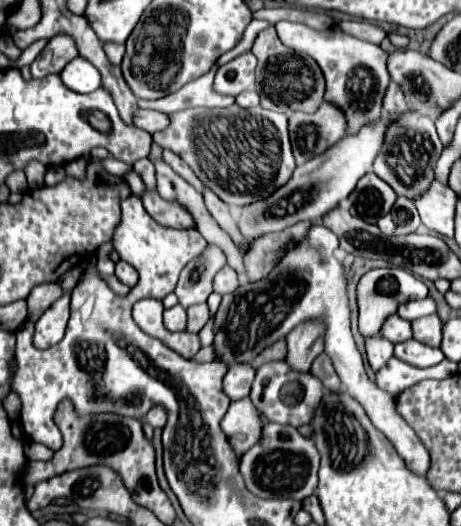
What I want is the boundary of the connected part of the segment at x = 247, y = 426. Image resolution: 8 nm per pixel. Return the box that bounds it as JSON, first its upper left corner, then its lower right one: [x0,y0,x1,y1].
[221,397,261,457]

